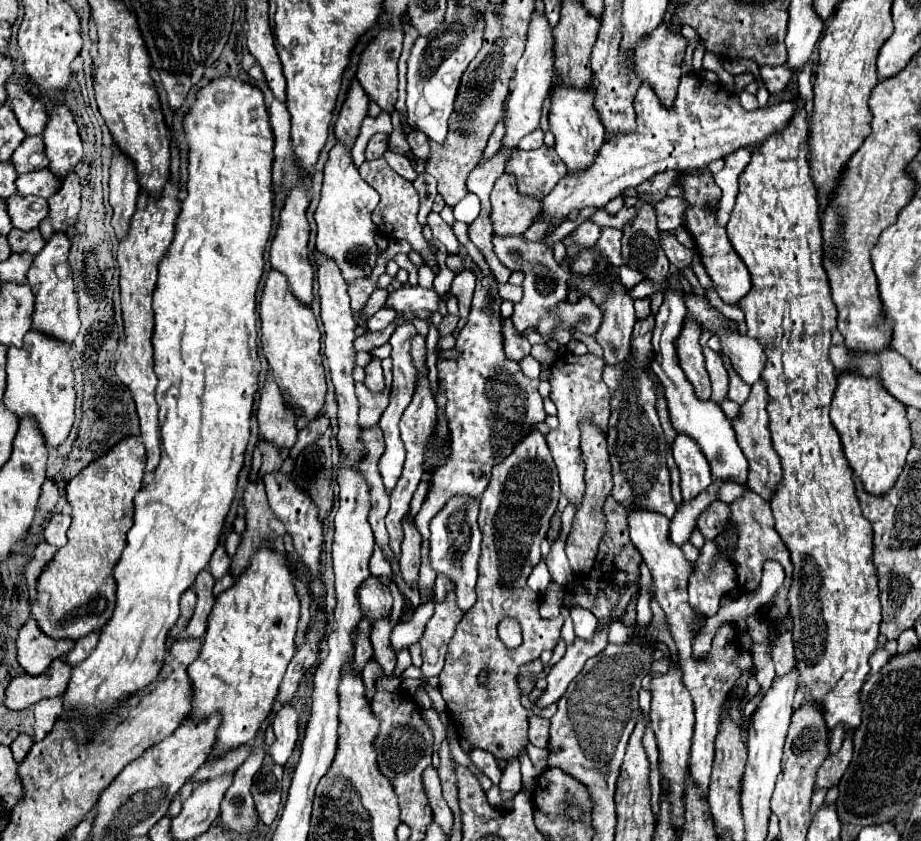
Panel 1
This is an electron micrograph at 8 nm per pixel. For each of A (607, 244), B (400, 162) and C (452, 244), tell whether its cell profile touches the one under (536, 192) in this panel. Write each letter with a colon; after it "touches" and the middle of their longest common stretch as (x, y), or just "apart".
A: apart
B: apart
C: apart

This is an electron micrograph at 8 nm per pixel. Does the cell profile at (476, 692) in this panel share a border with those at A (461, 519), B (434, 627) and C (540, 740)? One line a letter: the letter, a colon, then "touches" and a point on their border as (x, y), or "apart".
A: touches (479, 557)
B: touches (449, 642)
C: touches (528, 727)

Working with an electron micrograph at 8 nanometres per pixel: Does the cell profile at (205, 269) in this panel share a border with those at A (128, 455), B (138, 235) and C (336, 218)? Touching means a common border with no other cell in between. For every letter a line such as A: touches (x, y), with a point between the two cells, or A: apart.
A: touches (120, 557)
B: touches (152, 341)
C: apart

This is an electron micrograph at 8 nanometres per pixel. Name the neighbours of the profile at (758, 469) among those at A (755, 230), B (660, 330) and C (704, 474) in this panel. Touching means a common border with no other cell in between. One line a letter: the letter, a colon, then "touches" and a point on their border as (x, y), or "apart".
A: touches (771, 437)
B: touches (742, 451)
C: apart

